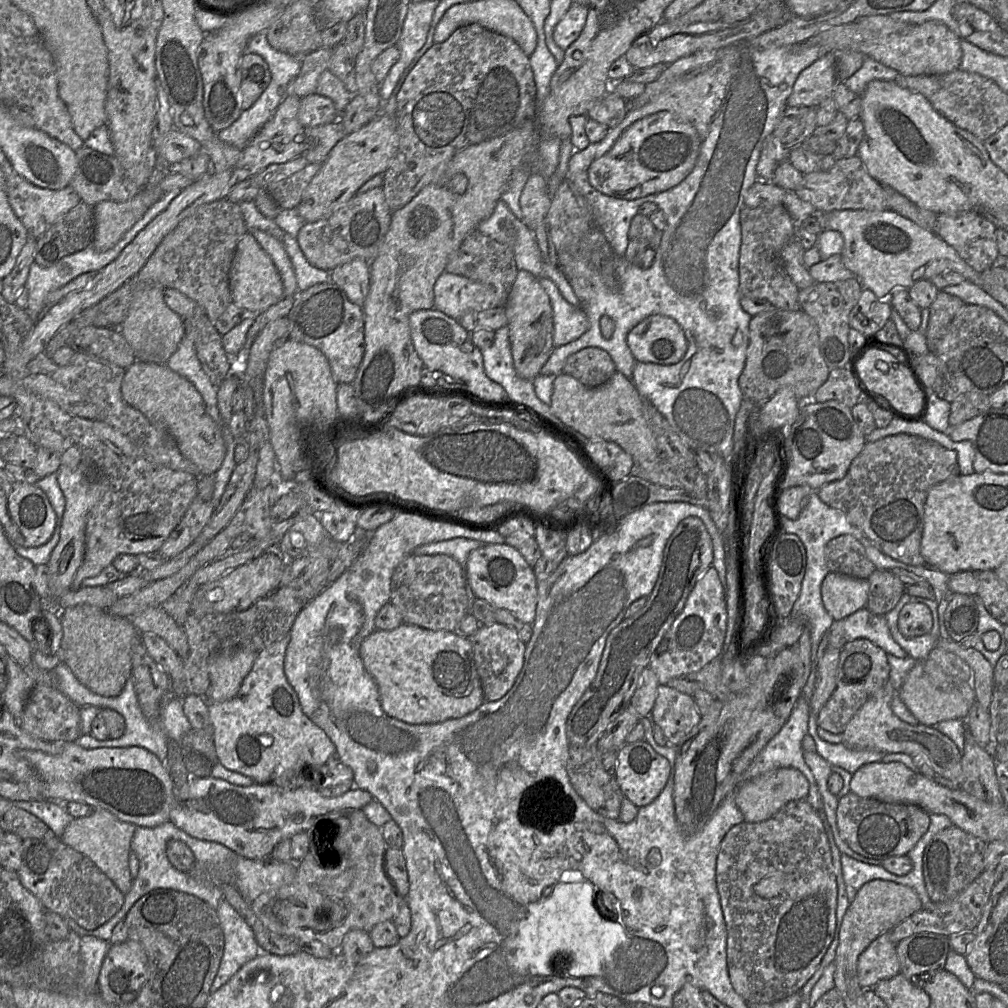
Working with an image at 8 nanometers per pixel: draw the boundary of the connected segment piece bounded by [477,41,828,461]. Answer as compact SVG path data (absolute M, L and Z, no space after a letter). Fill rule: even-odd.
M748 41L734 42L724 48L718 49L716 60L709 67L707 67L705 70L703 70L699 74L693 77L677 80L676 82L671 84L667 89L665 89L660 95L658 95L654 100L650 101L649 103L645 104L642 107L628 110L625 118L621 121L621 123L619 123L616 127L610 129L607 135L600 142L590 143L583 150L576 151L576 152L574 151L572 157L569 160L569 165L568 165L567 174L569 174L570 176L579 174L584 171L588 171L592 162L600 158L604 154L606 154L612 148L615 142L620 138L623 132L627 128L629 128L634 122L660 111L670 112L671 114L676 115L682 120L686 120L689 123L691 123L697 130L701 140L700 151L699 151L697 161L695 163L694 168L688 174L688 176L675 187L663 192L647 195L646 196L647 198L645 198L650 202L654 202L658 206L658 209L664 213L666 218L666 228L662 231L661 242L656 249L656 255L655 255L653 264L649 268L643 269L639 267L637 264L627 261L625 257L617 256L613 252L603 232L598 227L594 228L586 236L582 237L582 240L579 243L567 245L567 246L579 247L580 250L584 251L584 253L590 259L592 264L600 271L600 274L602 275L603 286L593 286L594 297L592 297L589 301L587 301L587 304L581 303L580 299L575 294L573 287L569 283L568 279L566 278L562 270L557 265L552 265L543 258L539 245L532 231L525 225L525 223L522 220L518 219L511 212L511 210L509 209L509 207L504 201L499 200L497 202L492 215L488 219L481 222L478 225L477 230L482 234L500 243L504 243L512 246L514 251L516 266L518 270L526 270L532 273L538 279L540 278L550 279L552 282L556 284L560 293L562 294L562 296L565 298L567 302L569 302L571 305L575 307L581 308L585 312L589 322L588 330L578 339L568 344L554 348L549 359L540 370L541 375L558 375L562 373L567 358L581 349L584 349L587 347L601 348L609 353L609 355L611 356L616 366L617 371L621 372L627 378L630 378L630 379L632 378L632 374L635 367L635 377L632 378L632 381L638 393L640 394L640 396L643 398L644 401L647 401L648 403L653 405L668 420L672 428L677 432L677 434L680 436L682 441L690 449L692 449L693 451L703 450L710 454L719 454L721 457L725 459L729 459L730 461L730 458L733 452L733 436L734 436L735 419L736 419L737 412L739 411L739 408L741 406L741 403L744 399L743 394L739 387L738 380L745 366L746 351L749 345L749 324L752 319L752 316L747 312L745 312L740 304L740 300L741 300L741 294L739 291L739 256L740 256L740 246L741 246L740 212L744 207L744 200L745 200L747 191L758 179L756 167L760 158L763 142L766 139L766 137L768 137L774 131L774 129L778 124L778 121L780 120L782 113L786 109L787 99L793 91L795 81L797 80L798 76L804 69L812 65L816 60L819 59L819 57L823 56L826 52L828 52L827 49L818 45L800 46L798 44L790 44L790 45L775 47L770 49L761 49L761 48L753 47L752 45L749 44ZM504 222L509 222L516 230L515 239L507 236L503 231ZM651 315L664 315L664 316L671 317L682 327L688 342L688 348L687 348L686 354L678 363L670 364L670 365L645 366L645 365L651 365L651 364L637 362L634 359L632 352L627 344L627 335L638 323L640 323L646 317ZM604 316L608 316L612 318L615 323L615 330L610 338L605 338L601 332L601 319Z

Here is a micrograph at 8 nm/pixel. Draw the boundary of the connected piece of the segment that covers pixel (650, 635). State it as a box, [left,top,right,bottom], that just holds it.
[566,516,712,745]

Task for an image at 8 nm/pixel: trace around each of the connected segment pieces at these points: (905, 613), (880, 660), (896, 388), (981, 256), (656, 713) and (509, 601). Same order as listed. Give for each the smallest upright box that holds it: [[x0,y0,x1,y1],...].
[[898,602,933,638],[816,638,889,734],[857,349,922,413],[933,213,998,273],[649,684,702,746],[466,544,538,624]]

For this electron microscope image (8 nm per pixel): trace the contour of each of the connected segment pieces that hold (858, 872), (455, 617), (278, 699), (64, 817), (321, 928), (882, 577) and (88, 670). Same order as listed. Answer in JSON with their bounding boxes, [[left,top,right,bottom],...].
[[840,853,897,904],[390,555,468,631],[208,633,335,786],[13,800,75,838],[251,809,403,951],[866,569,906,615],[59,604,140,697]]

